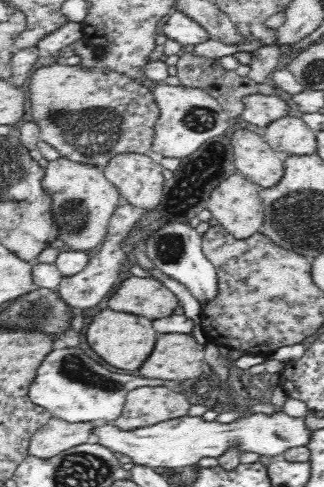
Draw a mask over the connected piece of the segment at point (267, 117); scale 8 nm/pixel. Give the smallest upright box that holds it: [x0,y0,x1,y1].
[241,93,288,127]

